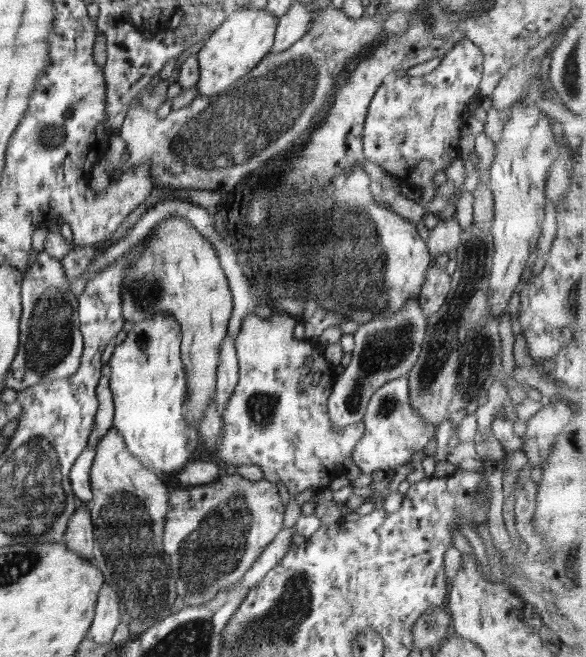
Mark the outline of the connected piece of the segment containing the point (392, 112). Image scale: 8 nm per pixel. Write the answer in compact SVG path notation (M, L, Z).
M465 37L441 63L423 76L388 76L378 86L364 122L365 160L394 176L412 176L412 184L428 186L438 172L465 156L462 127L469 117L473 97L483 76L483 54Z

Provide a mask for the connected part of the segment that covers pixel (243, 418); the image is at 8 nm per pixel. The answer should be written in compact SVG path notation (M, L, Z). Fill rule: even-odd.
M276 312L272 319L262 319L255 313L246 314L234 346L238 353L239 379L231 392L222 415L222 437L214 447L214 460L224 469L227 466L257 464L264 480L274 484L282 482L289 494L304 490L320 490L342 474L346 475L344 462L352 456L354 447L363 434L362 420L342 431L336 431L328 416L328 398L335 383L335 370L327 362L322 347L294 337L298 318Z

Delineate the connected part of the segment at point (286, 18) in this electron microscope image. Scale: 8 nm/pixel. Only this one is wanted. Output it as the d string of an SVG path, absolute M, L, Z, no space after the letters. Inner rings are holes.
M293 1L290 10L279 18L272 54L286 50L291 44L300 40L306 34L310 19L312 19L310 6L307 3Z

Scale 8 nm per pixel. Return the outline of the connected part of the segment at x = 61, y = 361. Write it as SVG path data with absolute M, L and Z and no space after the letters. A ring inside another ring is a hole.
M45 252L33 256L32 264L21 283L20 344L4 376L4 389L12 388L20 392L42 380L67 380L79 370L83 352L83 334L78 318L77 297L69 292L69 284L70 280L64 277L62 264L58 260L52 259Z

